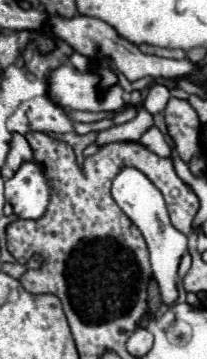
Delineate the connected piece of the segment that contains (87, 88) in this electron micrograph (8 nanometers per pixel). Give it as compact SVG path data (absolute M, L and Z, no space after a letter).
M70 63L60 65L50 71L48 77L48 97L60 105L80 111L122 111L122 87L114 85L106 91L104 99L96 97L96 83L100 77L96 73L80 73Z

